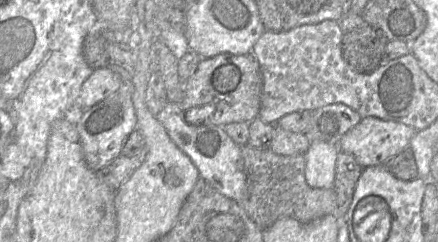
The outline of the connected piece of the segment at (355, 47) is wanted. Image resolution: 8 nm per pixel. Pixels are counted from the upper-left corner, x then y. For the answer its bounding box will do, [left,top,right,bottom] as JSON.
[341,25,388,74]

